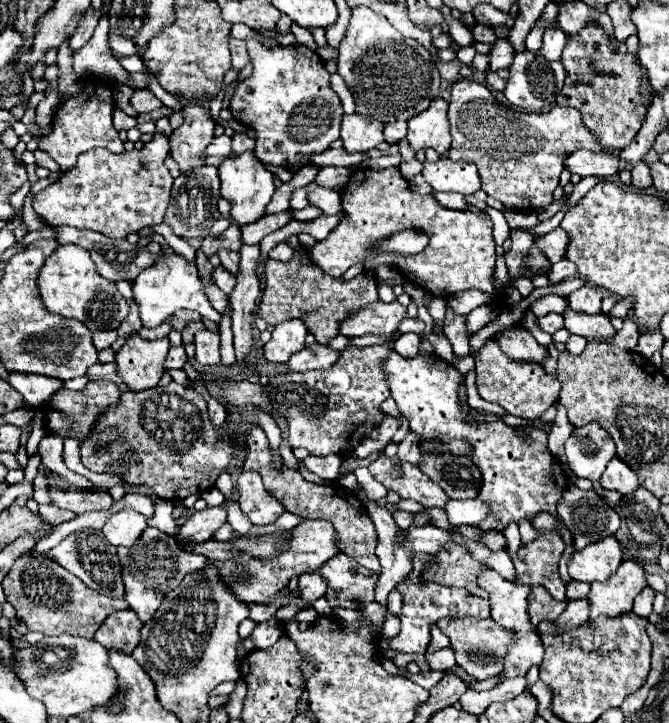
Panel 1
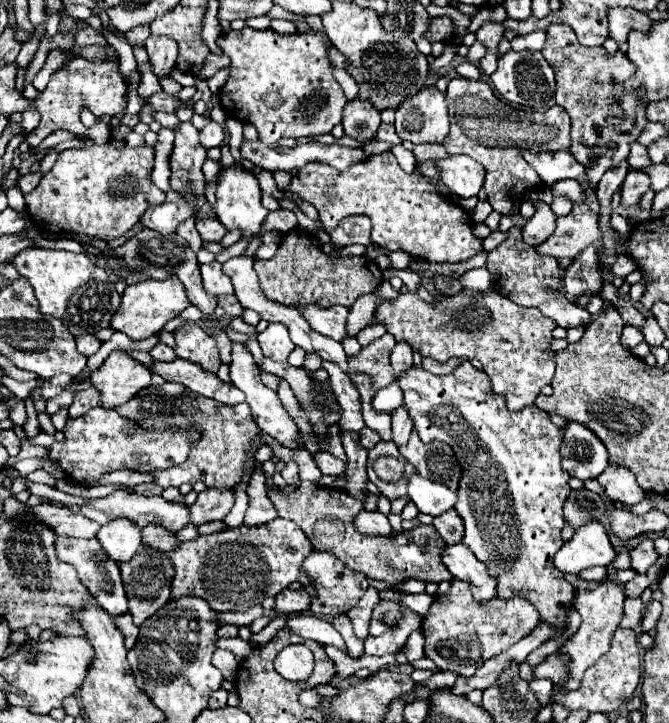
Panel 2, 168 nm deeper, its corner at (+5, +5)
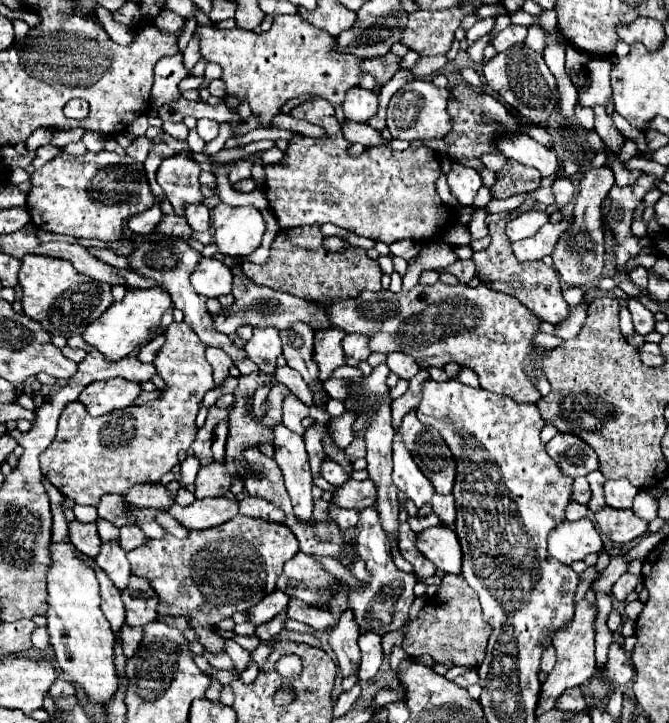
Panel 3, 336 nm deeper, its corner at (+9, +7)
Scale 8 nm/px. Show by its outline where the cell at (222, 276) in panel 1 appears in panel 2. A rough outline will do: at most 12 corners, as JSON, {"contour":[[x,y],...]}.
{"contour":[[219,262],[203,264],[203,286],[213,296],[233,294]]}

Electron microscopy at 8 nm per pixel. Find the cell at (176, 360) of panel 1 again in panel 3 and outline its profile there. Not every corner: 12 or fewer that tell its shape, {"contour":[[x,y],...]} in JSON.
{"contour":[[163,334],[141,346],[137,358],[153,362],[165,342]]}

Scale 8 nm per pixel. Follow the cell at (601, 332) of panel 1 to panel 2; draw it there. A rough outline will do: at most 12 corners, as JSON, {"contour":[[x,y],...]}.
{"contour":[[521,228],[489,252],[493,288],[561,328],[593,316],[559,288],[561,268],[523,242]]}

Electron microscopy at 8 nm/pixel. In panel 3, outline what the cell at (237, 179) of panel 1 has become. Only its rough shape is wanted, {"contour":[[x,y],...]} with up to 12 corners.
{"contour":[[217,206],[215,246],[247,258],[265,232],[257,208]]}

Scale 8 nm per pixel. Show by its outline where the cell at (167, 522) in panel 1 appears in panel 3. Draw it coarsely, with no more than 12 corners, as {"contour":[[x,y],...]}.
{"contour":[[137,526],[121,528],[119,546],[125,552],[141,546],[145,540]]}

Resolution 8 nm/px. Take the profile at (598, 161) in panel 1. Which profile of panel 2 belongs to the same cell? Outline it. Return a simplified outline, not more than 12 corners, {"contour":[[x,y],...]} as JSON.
{"contour":[[569,150],[525,152],[547,186],[587,172]]}

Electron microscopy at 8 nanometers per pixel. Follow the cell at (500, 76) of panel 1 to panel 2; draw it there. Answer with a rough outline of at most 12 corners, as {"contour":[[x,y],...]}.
{"contour":[[487,52],[479,62],[485,76],[497,70],[497,56]]}

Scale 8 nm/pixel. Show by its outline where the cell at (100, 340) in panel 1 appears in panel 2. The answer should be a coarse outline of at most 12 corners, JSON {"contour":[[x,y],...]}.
{"contour":[[95,334],[77,336],[77,350],[91,356],[99,350],[101,340]]}

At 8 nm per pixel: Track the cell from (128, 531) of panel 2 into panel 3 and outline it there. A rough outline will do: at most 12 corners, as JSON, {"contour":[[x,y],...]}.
{"contour":[[117,542],[101,544],[95,564],[115,588],[129,586],[131,568]]}

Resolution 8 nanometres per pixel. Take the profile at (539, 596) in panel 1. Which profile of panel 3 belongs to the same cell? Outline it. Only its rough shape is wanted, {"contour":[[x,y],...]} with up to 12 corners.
{"contour":[[457,574],[403,626],[401,648],[477,668],[491,626]]}

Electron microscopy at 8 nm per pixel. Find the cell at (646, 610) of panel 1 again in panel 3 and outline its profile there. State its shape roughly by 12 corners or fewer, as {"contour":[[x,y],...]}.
{"contour":[[627,572],[613,584],[611,594],[619,602],[633,592],[641,576]]}

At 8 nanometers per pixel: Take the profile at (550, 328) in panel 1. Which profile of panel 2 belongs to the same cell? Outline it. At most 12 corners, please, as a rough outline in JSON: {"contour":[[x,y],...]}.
{"contour":[[495,290],[375,316],[397,342],[477,358],[511,412],[551,384],[557,324]]}

